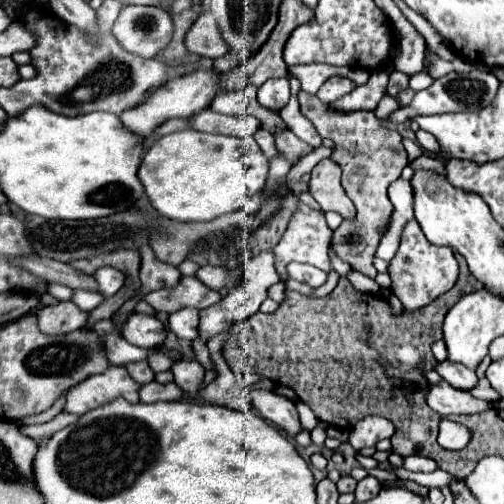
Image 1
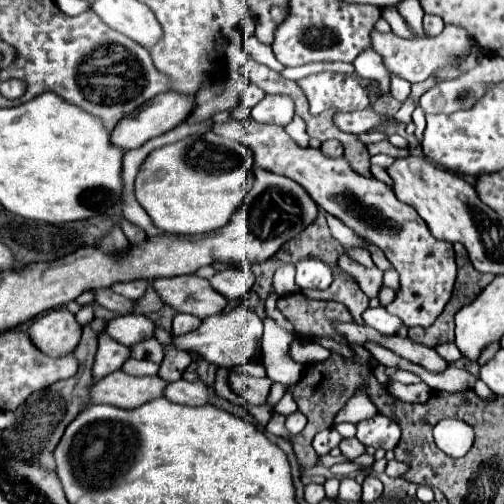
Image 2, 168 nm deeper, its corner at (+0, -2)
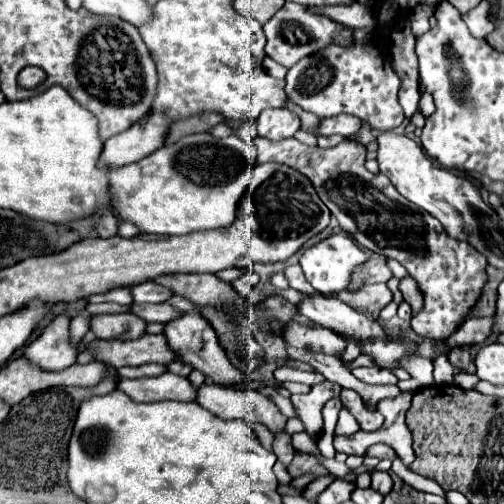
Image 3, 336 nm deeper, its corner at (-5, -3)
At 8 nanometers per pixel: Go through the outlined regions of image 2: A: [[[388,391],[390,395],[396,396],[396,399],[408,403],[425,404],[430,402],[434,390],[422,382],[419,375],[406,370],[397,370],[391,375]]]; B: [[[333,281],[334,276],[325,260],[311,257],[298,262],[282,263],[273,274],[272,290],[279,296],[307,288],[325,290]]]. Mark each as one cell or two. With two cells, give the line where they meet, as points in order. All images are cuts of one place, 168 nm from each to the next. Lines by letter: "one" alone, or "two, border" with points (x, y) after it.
A: two, border (391, 381), (405, 383), (421, 382)
B: two, border (296, 262), (294, 280), (300, 289)

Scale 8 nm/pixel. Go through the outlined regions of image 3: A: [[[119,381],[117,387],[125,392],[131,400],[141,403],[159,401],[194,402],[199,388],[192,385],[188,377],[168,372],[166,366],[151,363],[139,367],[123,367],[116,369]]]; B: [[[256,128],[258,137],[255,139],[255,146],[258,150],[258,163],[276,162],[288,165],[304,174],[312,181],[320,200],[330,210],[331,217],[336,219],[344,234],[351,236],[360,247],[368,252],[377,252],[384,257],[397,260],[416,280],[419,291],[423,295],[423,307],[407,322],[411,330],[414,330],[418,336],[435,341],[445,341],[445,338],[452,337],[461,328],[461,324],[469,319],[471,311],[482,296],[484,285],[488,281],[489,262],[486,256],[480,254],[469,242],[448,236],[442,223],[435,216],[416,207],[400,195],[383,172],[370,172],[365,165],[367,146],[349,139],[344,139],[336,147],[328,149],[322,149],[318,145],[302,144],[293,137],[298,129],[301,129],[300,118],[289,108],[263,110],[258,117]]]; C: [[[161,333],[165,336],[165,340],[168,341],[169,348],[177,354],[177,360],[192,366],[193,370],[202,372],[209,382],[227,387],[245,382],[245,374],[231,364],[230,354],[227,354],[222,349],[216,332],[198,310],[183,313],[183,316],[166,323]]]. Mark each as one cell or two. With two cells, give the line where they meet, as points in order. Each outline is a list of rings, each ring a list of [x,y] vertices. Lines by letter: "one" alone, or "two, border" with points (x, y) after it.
A: two, border (167, 371), (152, 376), (119, 378)
B: two, border (258, 137), (261, 136), (273, 140), (293, 137)
C: one

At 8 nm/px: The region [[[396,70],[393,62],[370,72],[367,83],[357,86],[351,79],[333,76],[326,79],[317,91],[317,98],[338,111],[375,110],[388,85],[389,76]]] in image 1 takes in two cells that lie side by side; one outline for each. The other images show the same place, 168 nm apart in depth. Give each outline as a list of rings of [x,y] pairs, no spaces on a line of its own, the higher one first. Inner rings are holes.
[[[393,62],[386,64],[384,68],[370,72],[367,83],[358,86],[351,93],[344,95],[331,104],[331,107],[338,111],[351,112],[356,110],[375,110],[388,85],[389,76],[396,70]]]
[[[333,76],[326,79],[317,91],[317,98],[325,104],[332,104],[354,91],[358,86],[351,79],[342,76]]]

